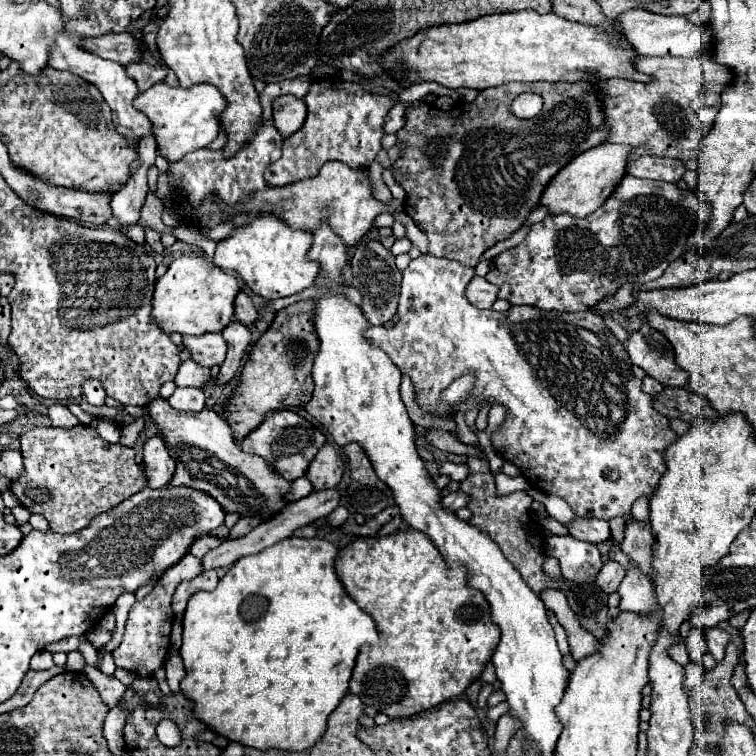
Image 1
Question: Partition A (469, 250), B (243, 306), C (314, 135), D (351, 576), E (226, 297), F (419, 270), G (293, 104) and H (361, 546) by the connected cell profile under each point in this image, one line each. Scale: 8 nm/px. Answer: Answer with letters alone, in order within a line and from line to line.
A
B
C
D H
E
F
G

